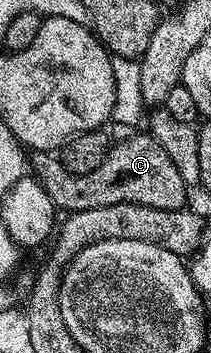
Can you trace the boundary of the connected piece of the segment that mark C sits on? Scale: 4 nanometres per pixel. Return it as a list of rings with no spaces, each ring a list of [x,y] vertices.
[[[142,132],[125,138],[121,143],[110,145],[107,156],[95,172],[72,174],[53,152],[37,152],[31,158],[31,170],[42,188],[51,196],[54,207],[58,211],[90,210],[91,208],[107,208],[111,204],[130,202],[143,204],[160,210],[179,210],[186,205],[187,187],[183,176],[175,164],[171,164],[171,156],[163,152],[163,148],[154,140],[152,134]]]

